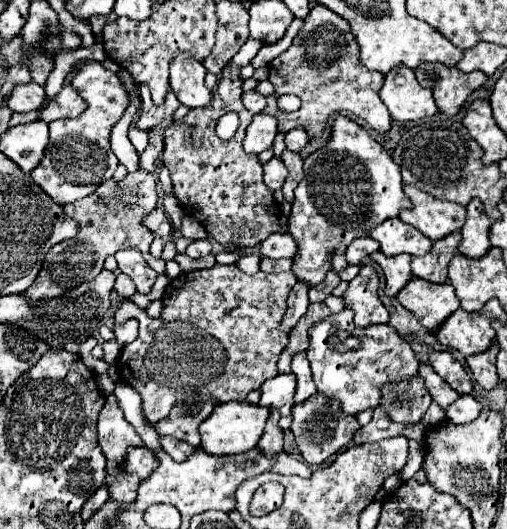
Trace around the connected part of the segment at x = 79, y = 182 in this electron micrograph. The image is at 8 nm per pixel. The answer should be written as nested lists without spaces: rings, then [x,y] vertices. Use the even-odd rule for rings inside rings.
[[[84,59],[76,63],[76,69],[78,71],[72,75],[70,85],[78,91],[88,107],[76,119],[60,119],[48,123],[50,141],[46,145],[42,161],[30,173],[34,181],[60,205],[88,197],[98,189],[98,185],[102,185],[102,181],[112,177],[118,159],[110,149],[110,133],[130,105],[130,97],[118,75],[104,69],[100,61]]]

